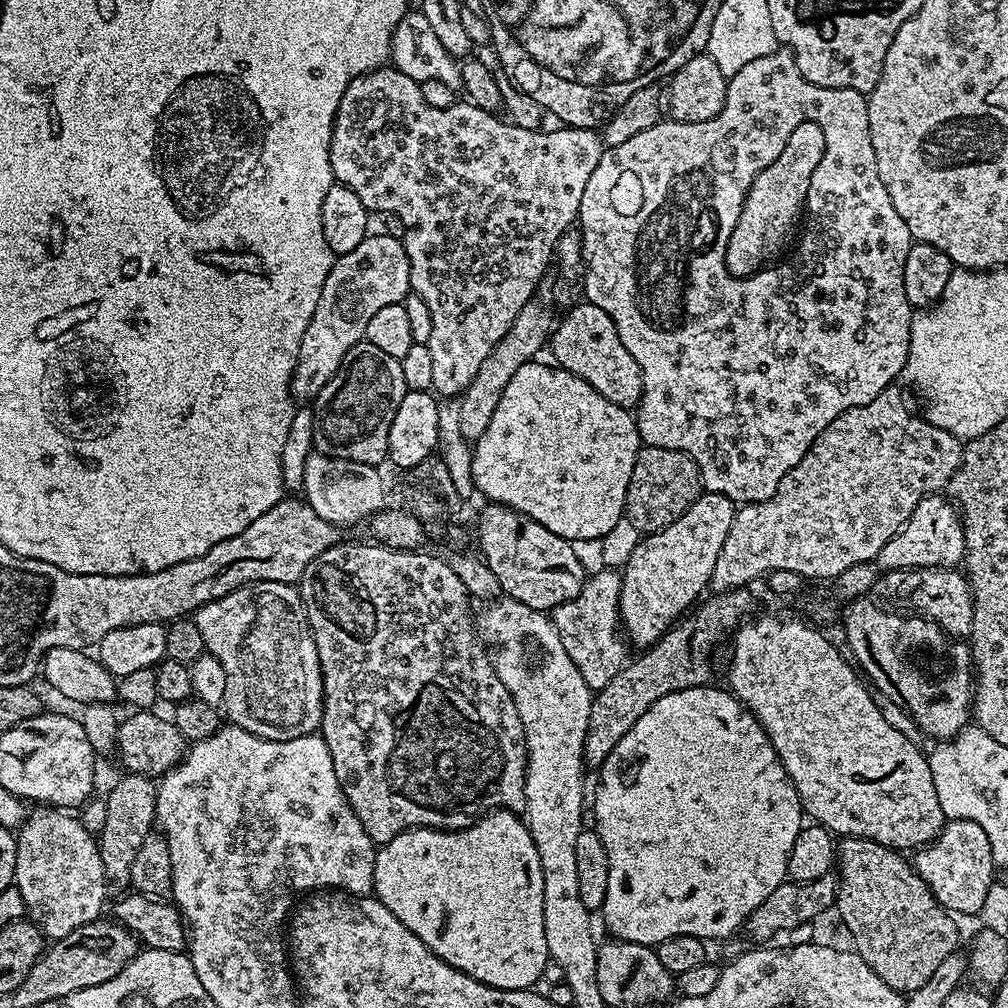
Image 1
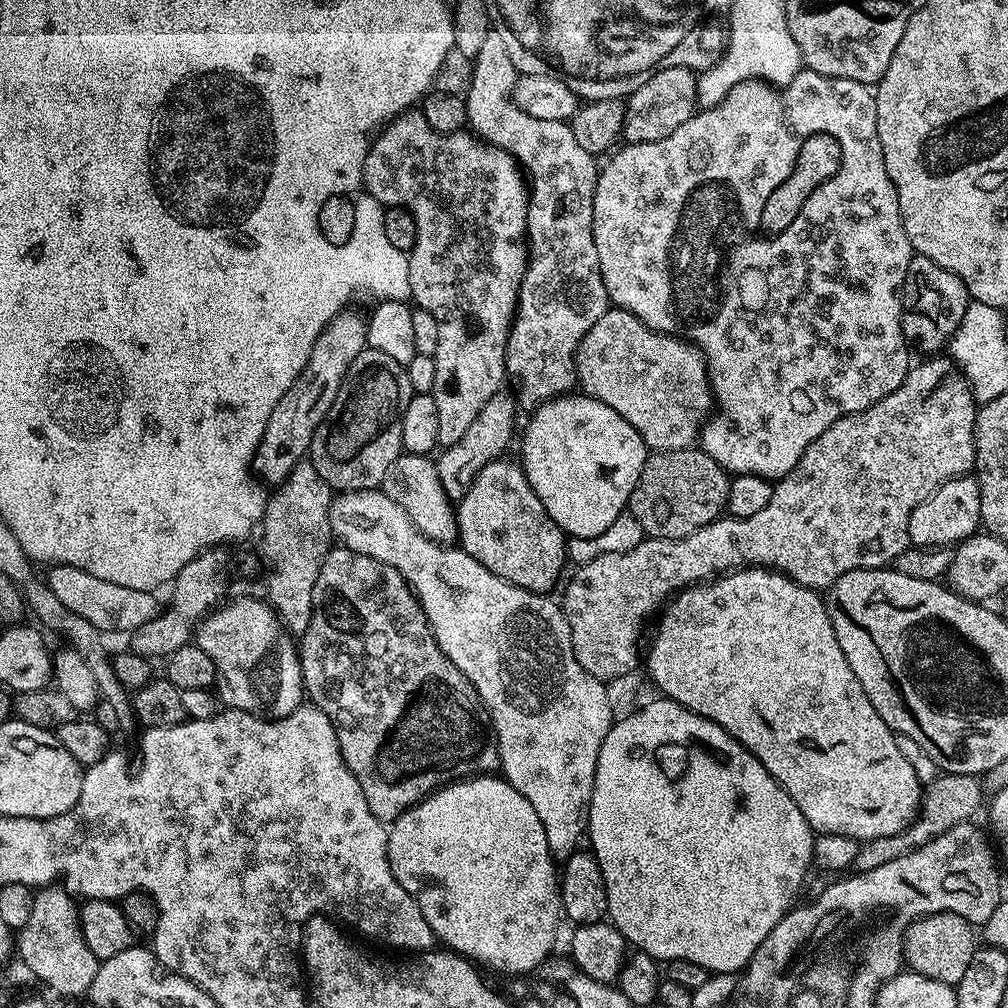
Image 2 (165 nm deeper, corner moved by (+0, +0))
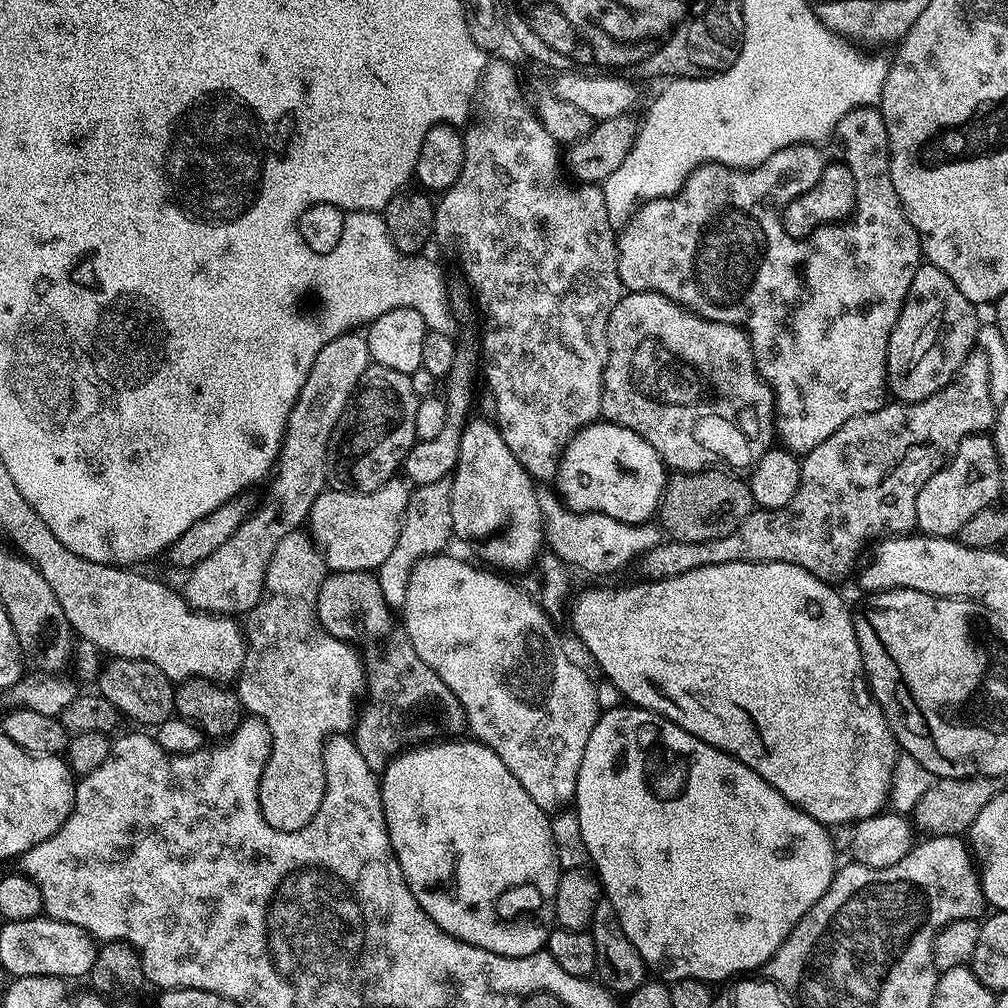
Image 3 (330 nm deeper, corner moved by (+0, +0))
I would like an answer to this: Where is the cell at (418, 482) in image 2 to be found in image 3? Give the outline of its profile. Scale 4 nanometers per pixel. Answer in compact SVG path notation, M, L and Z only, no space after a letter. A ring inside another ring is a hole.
M404 478L390 479L373 492L320 492L307 523L312 524L312 536L324 551L327 567L333 572L372 572L379 564L387 565L404 524L409 495L410 484Z

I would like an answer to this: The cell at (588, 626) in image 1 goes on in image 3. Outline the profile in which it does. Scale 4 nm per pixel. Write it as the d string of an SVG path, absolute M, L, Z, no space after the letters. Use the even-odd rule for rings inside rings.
M974 350L966 358L964 365L960 367L958 378L953 379L952 383L947 384L942 390L938 390L938 394L930 394L930 398L919 400L913 404L905 404L903 402L888 402L877 412L867 412L861 416L850 418L850 422L846 422L842 426L838 426L838 430L834 430L834 434L830 434L830 438L826 438L826 442L822 442L822 446L814 446L814 450L803 453L800 460L800 485L794 494L794 498L790 498L790 502L781 508L770 508L767 510L754 510L748 517L738 526L738 530L734 530L730 534L726 534L722 538L714 538L706 542L678 542L669 539L662 542L658 546L654 546L639 557L641 577L647 578L649 581L665 580L671 576L678 574L686 574L695 568L702 566L714 566L715 564L725 564L726 562L754 562L761 564L762 562L790 562L794 566L802 566L802 570L806 570L810 574L814 574L819 580L827 580L829 582L837 582L843 576L848 576L852 572L852 567L856 564L856 559L860 556L860 551L873 542L879 541L881 538L891 538L893 536L903 536L911 533L916 528L916 503L918 502L918 490L922 490L922 486L930 477L947 464L952 459L954 453L958 450L958 446L968 436L984 434L995 425L997 404L992 400L990 394L990 374L988 373L988 363L986 362L986 354L979 350Z

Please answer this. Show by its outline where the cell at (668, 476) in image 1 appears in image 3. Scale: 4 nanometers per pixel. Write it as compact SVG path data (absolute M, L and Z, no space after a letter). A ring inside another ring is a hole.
M728 470L676 472L669 475L660 498L659 527L678 542L706 542L738 530L740 523L754 511L754 505L747 479L739 480L736 476L739 475Z

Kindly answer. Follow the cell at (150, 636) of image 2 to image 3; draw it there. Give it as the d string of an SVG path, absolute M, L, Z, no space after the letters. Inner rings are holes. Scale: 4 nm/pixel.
M347 332L318 350L318 358L314 358L314 366L306 374L306 386L302 386L302 394L298 394L298 402L290 410L288 429L274 468L276 478L268 488L264 505L257 512L255 509L210 558L202 558L202 562L191 568L192 577L182 587L182 595L197 612L229 618L239 617L239 612L251 612L264 593L266 566L274 558L274 546L307 521L318 494L325 491L328 475L324 463L330 434L338 426L342 410L346 410L348 399L370 363L367 339L356 335L360 334Z

